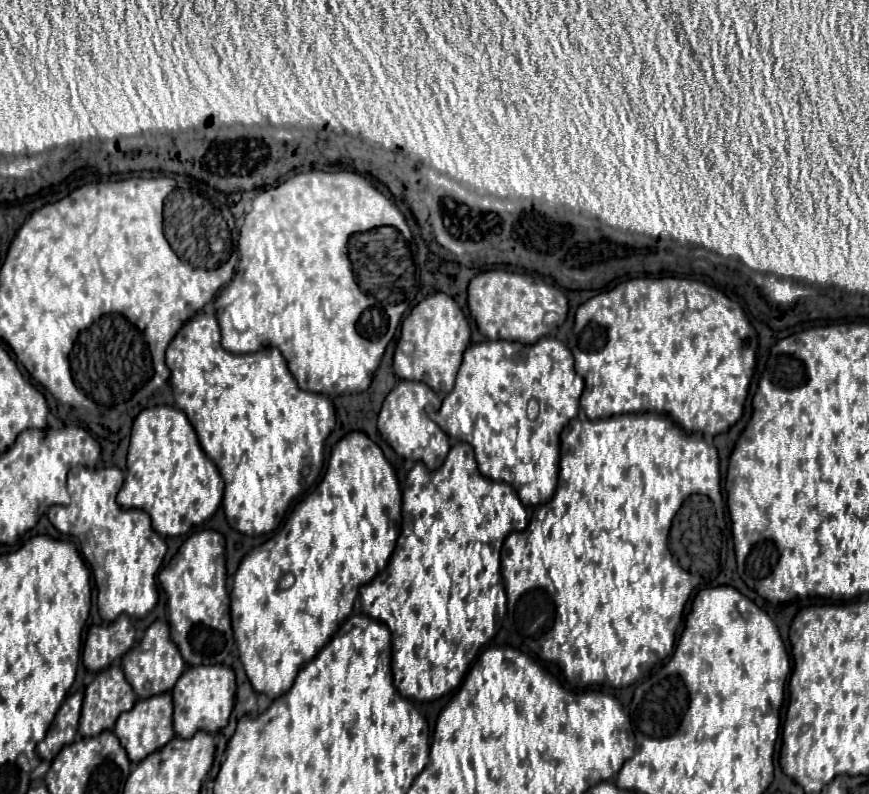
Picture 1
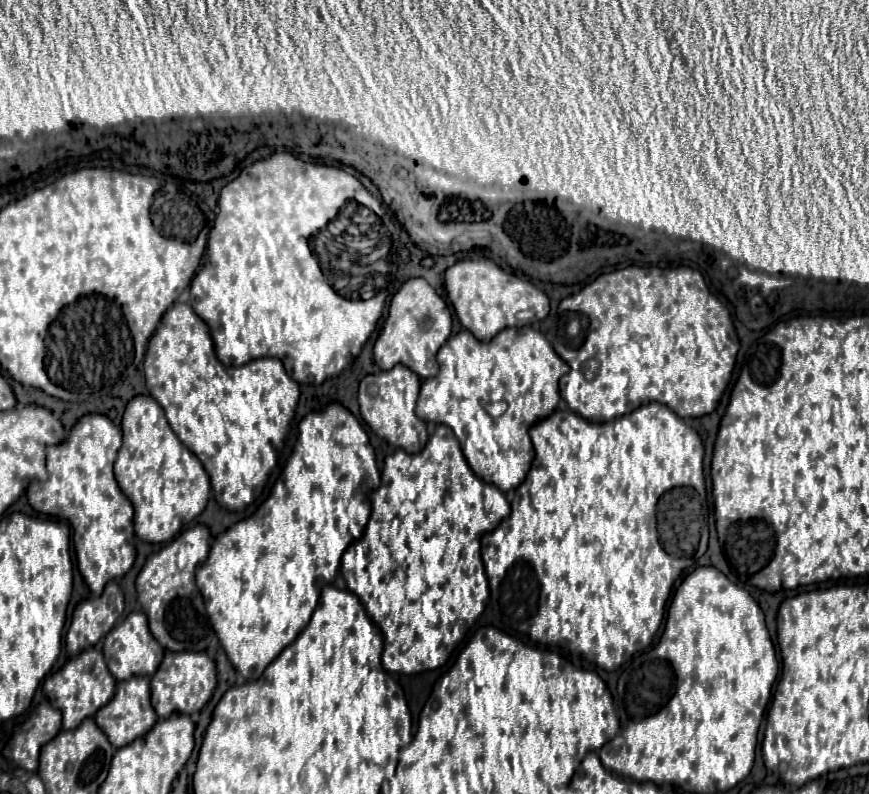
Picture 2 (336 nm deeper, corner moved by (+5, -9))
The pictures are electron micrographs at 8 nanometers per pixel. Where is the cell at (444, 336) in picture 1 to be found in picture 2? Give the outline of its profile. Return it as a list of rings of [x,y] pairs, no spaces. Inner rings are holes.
[[[411,278],[393,296],[389,316],[381,328],[381,334],[373,348],[375,364],[381,370],[391,370],[397,364],[411,368],[419,378],[431,378],[435,374],[435,354],[451,336],[451,312],[441,296],[423,280]]]

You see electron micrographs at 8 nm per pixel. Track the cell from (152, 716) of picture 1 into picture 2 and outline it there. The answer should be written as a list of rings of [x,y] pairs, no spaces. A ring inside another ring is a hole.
[[[133,676],[129,680],[117,682],[115,698],[95,714],[97,726],[105,730],[109,742],[113,742],[115,748],[125,746],[125,742],[133,742],[133,738],[141,738],[141,734],[145,734],[145,730],[149,730],[149,726],[153,726],[157,720],[159,718],[149,698],[149,676]]]

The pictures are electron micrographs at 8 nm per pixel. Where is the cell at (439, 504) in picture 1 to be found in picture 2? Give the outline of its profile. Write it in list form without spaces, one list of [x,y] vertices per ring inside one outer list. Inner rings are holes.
[[[437,426],[433,436],[429,436],[429,442],[423,448],[423,452],[407,454],[405,450],[397,450],[393,456],[389,456],[385,460],[385,466],[383,466],[381,486],[379,486],[379,490],[375,490],[371,494],[371,502],[373,502],[373,510],[371,510],[369,524],[363,530],[361,540],[351,544],[349,550],[343,554],[341,574],[343,574],[349,590],[353,594],[357,594],[357,598],[361,598],[361,604],[365,606],[365,612],[381,628],[381,632],[385,636],[383,668],[387,672],[403,672],[403,674],[413,674],[413,672],[419,672],[419,670],[435,670],[435,668],[443,666],[447,660],[451,660],[453,646],[457,648],[457,644],[467,634],[467,630],[475,624],[475,620],[485,610],[485,602],[489,598],[489,588],[487,588],[487,578],[485,578],[485,572],[483,572],[479,544],[481,544],[481,536],[483,534],[493,530],[493,526],[497,526],[497,522],[501,522],[501,518],[509,516],[509,502],[505,500],[505,496],[499,492],[497,486],[487,484],[487,482],[483,482],[481,478],[477,478],[473,474],[473,470],[469,468],[463,452],[461,452],[461,444],[457,442],[457,438],[455,438],[453,430],[449,430],[449,426]]]

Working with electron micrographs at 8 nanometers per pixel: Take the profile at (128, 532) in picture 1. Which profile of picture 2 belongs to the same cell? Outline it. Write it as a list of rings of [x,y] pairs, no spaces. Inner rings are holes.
[[[87,414],[75,424],[67,440],[59,446],[47,446],[49,480],[27,488],[29,504],[37,512],[59,516],[71,524],[79,572],[95,596],[101,594],[105,582],[123,578],[133,568],[137,556],[133,542],[133,506],[113,476],[119,448],[121,430],[107,416]]]

